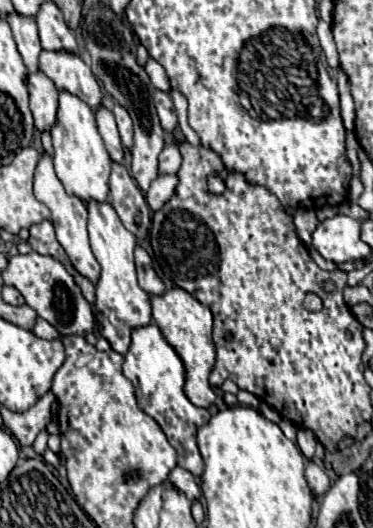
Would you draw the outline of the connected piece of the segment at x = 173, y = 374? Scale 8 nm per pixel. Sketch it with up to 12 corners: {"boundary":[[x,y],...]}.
{"boundary":[[156,323],[132,329],[124,375],[200,477],[196,429],[210,413],[184,395],[184,365]]}

